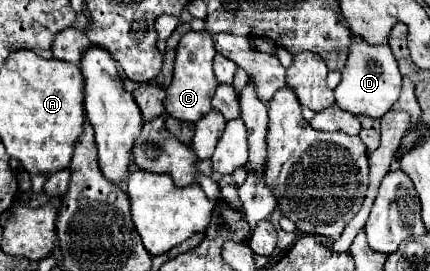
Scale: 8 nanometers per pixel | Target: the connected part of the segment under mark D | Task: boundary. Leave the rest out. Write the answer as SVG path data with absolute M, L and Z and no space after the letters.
M353 36L349 46L349 56L343 68L343 78L335 88L335 104L341 104L341 108L349 110L351 114L381 118L397 102L399 90L401 90L401 74L389 44L383 42L373 46L367 40Z

